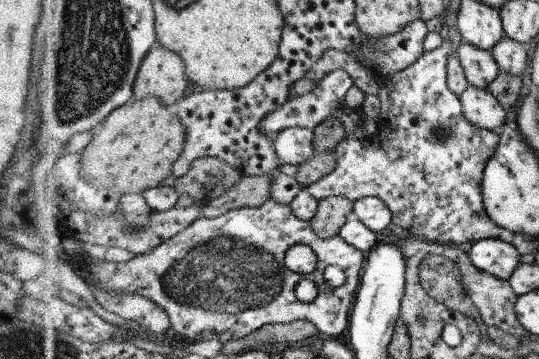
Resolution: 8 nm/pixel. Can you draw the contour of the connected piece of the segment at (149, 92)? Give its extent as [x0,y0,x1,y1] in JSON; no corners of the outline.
[134,39,189,104]

